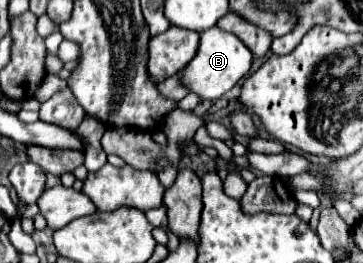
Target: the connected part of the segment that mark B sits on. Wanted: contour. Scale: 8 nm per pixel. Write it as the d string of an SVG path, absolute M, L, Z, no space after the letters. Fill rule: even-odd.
M214 26L200 34L200 46L196 50L196 56L180 72L180 82L186 90L200 96L200 100L214 100L224 96L250 70L250 64L252 64L250 50L234 34L216 30Z

